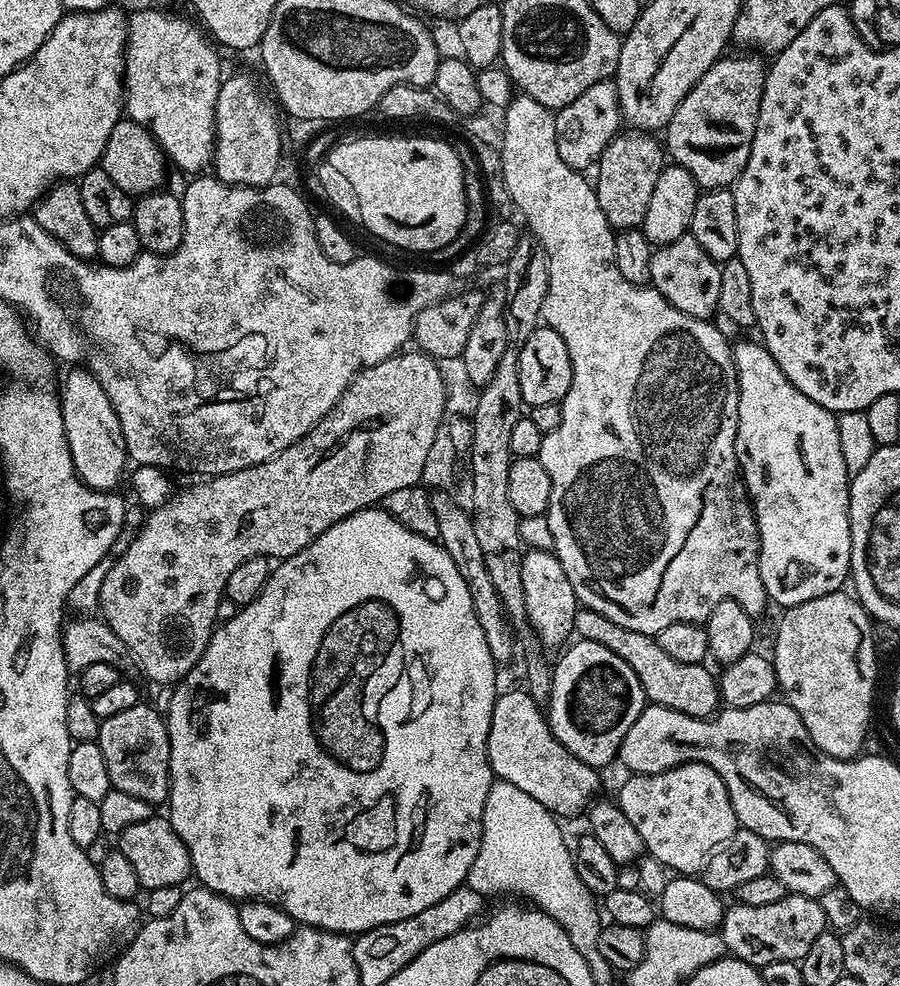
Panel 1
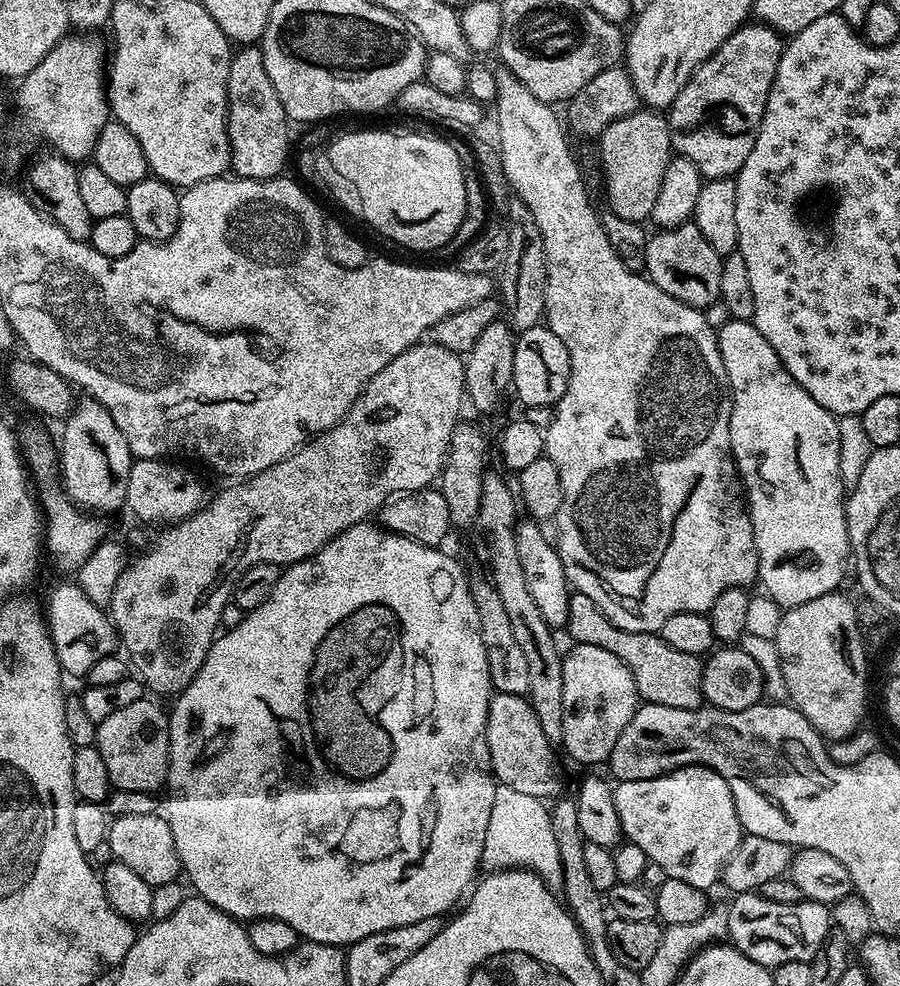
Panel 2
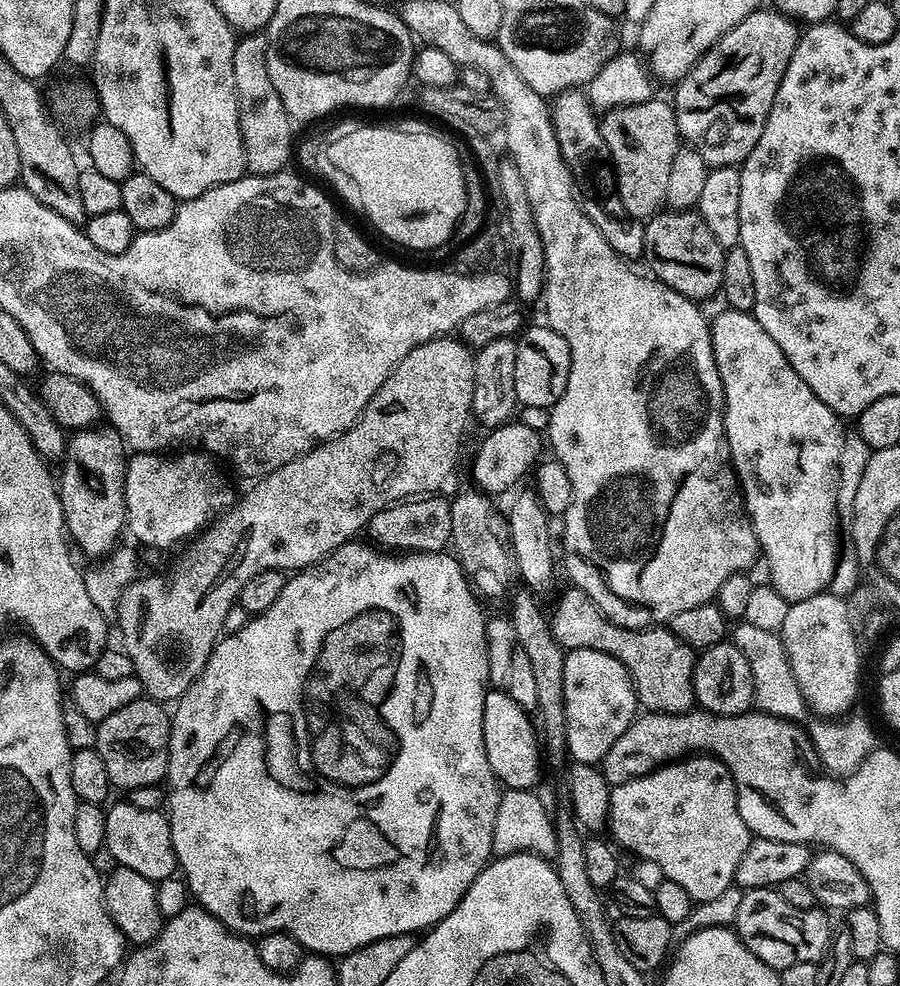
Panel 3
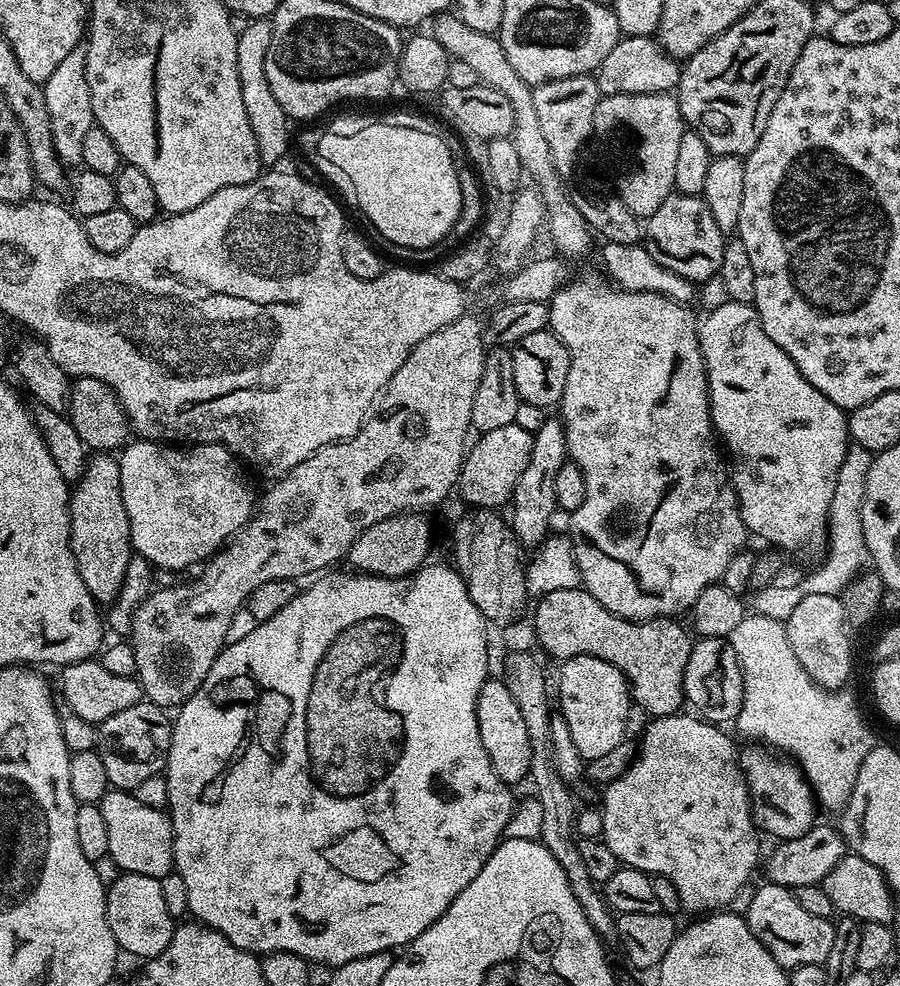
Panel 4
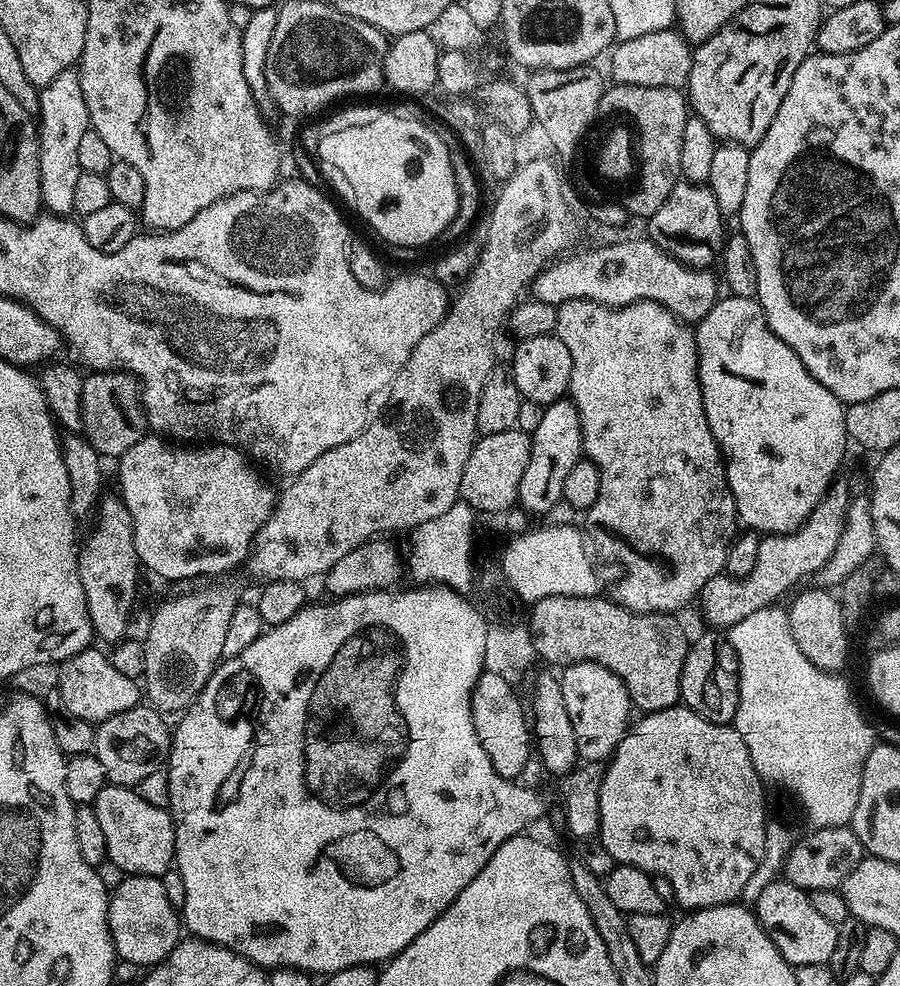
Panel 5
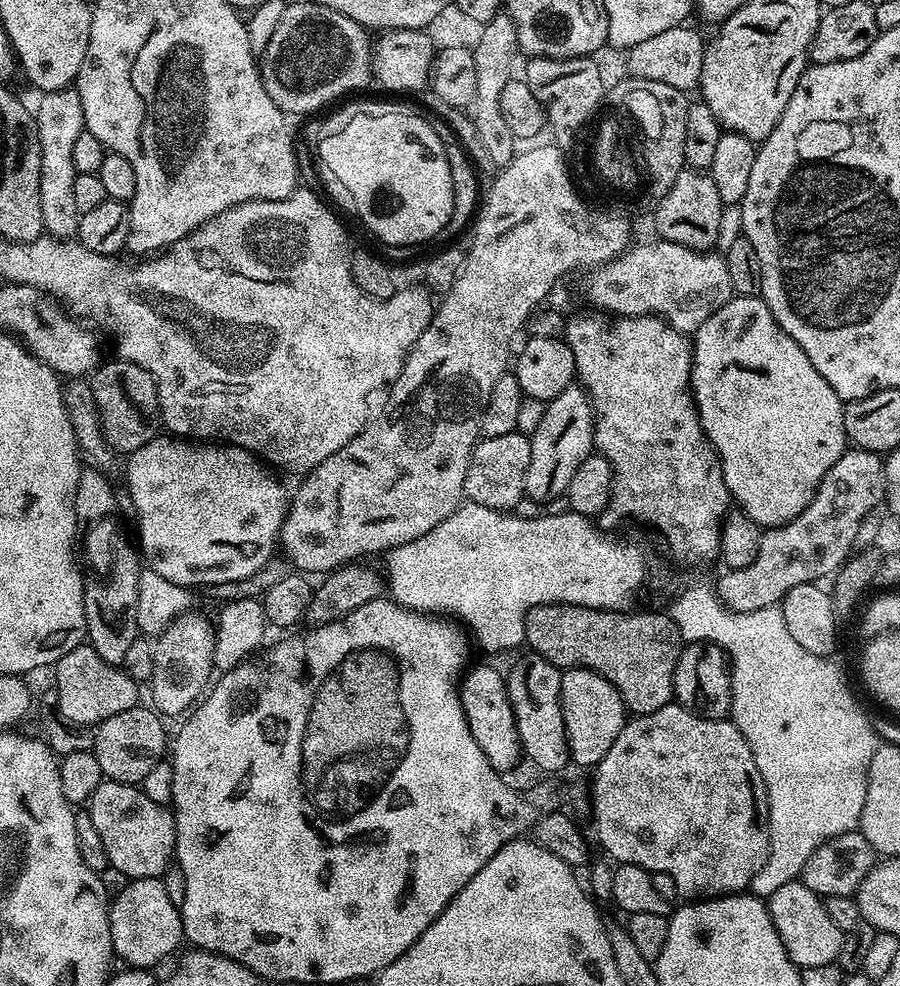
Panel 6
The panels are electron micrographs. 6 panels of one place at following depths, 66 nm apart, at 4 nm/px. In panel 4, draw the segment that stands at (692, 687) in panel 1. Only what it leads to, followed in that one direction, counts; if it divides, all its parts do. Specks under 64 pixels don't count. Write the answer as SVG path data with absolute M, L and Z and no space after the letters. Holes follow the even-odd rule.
M582 586L570 590L550 590L539 597L536 613L532 616L532 624L536 627L536 640L556 659L563 662L579 656L602 658L624 673L630 689L630 700L644 712L656 718L672 718L677 715L680 707L685 707L684 675L686 662L690 658L690 650L694 643L693 637L679 624L679 619L670 616L655 616L653 620L627 620L602 606L598 598L594 598Z

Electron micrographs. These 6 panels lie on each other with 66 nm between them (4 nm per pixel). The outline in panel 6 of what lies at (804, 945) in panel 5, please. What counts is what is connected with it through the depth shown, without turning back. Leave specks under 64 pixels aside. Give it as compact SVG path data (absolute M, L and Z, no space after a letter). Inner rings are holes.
M797 878L786 882L786 886L779 887L766 898L766 903L774 930L778 930L778 938L782 938L782 946L797 968L826 966L839 961L845 932L834 926L830 914L826 914L824 900L807 888L803 880Z

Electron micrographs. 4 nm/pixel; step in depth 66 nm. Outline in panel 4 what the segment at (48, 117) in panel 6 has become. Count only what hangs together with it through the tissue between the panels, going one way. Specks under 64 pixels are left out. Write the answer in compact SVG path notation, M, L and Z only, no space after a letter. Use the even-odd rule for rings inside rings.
M76 47L62 58L54 74L42 85L46 94L46 111L50 114L50 138L54 138L56 156L66 166L79 165L82 161L82 142L86 133L95 125L94 106L90 106L90 86L86 86L86 54L83 47Z

